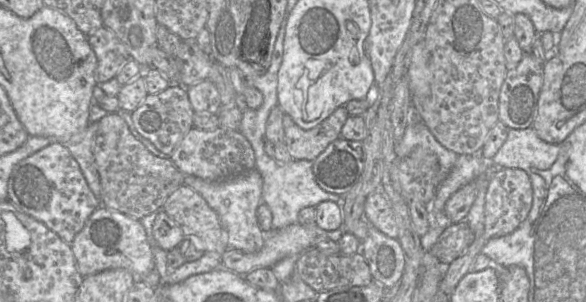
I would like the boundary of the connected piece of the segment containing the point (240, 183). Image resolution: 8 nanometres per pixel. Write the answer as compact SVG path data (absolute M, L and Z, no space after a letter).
M256 168L233 178L217 181L185 175L183 184L197 191L217 213L227 234L230 249L245 253L256 253L262 249L266 233L259 226L257 209L262 202L263 178Z

